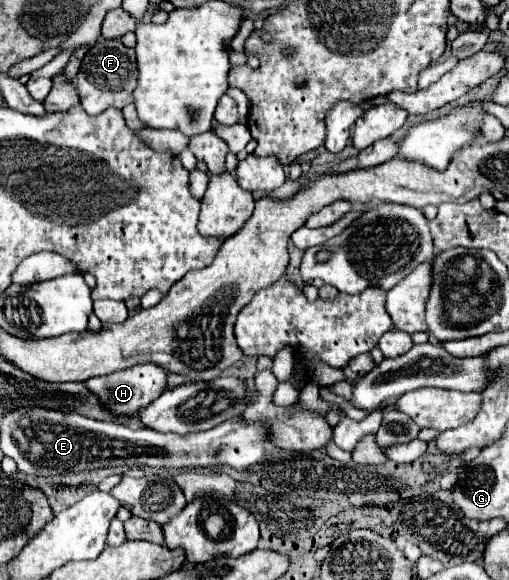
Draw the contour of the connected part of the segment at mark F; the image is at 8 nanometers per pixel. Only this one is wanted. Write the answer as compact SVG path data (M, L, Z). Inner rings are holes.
M107 39L95 43L81 63L81 71L77 73L77 89L81 97L81 105L89 115L99 115L109 107L123 109L133 103L133 91L137 87L137 61L135 51L125 47L119 39Z

